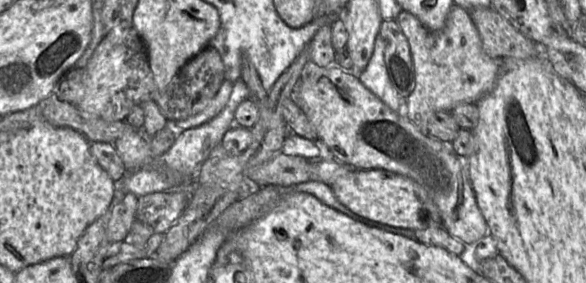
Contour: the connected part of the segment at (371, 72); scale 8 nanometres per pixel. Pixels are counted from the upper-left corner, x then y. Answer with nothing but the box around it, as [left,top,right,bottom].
[358,34,402,114]

